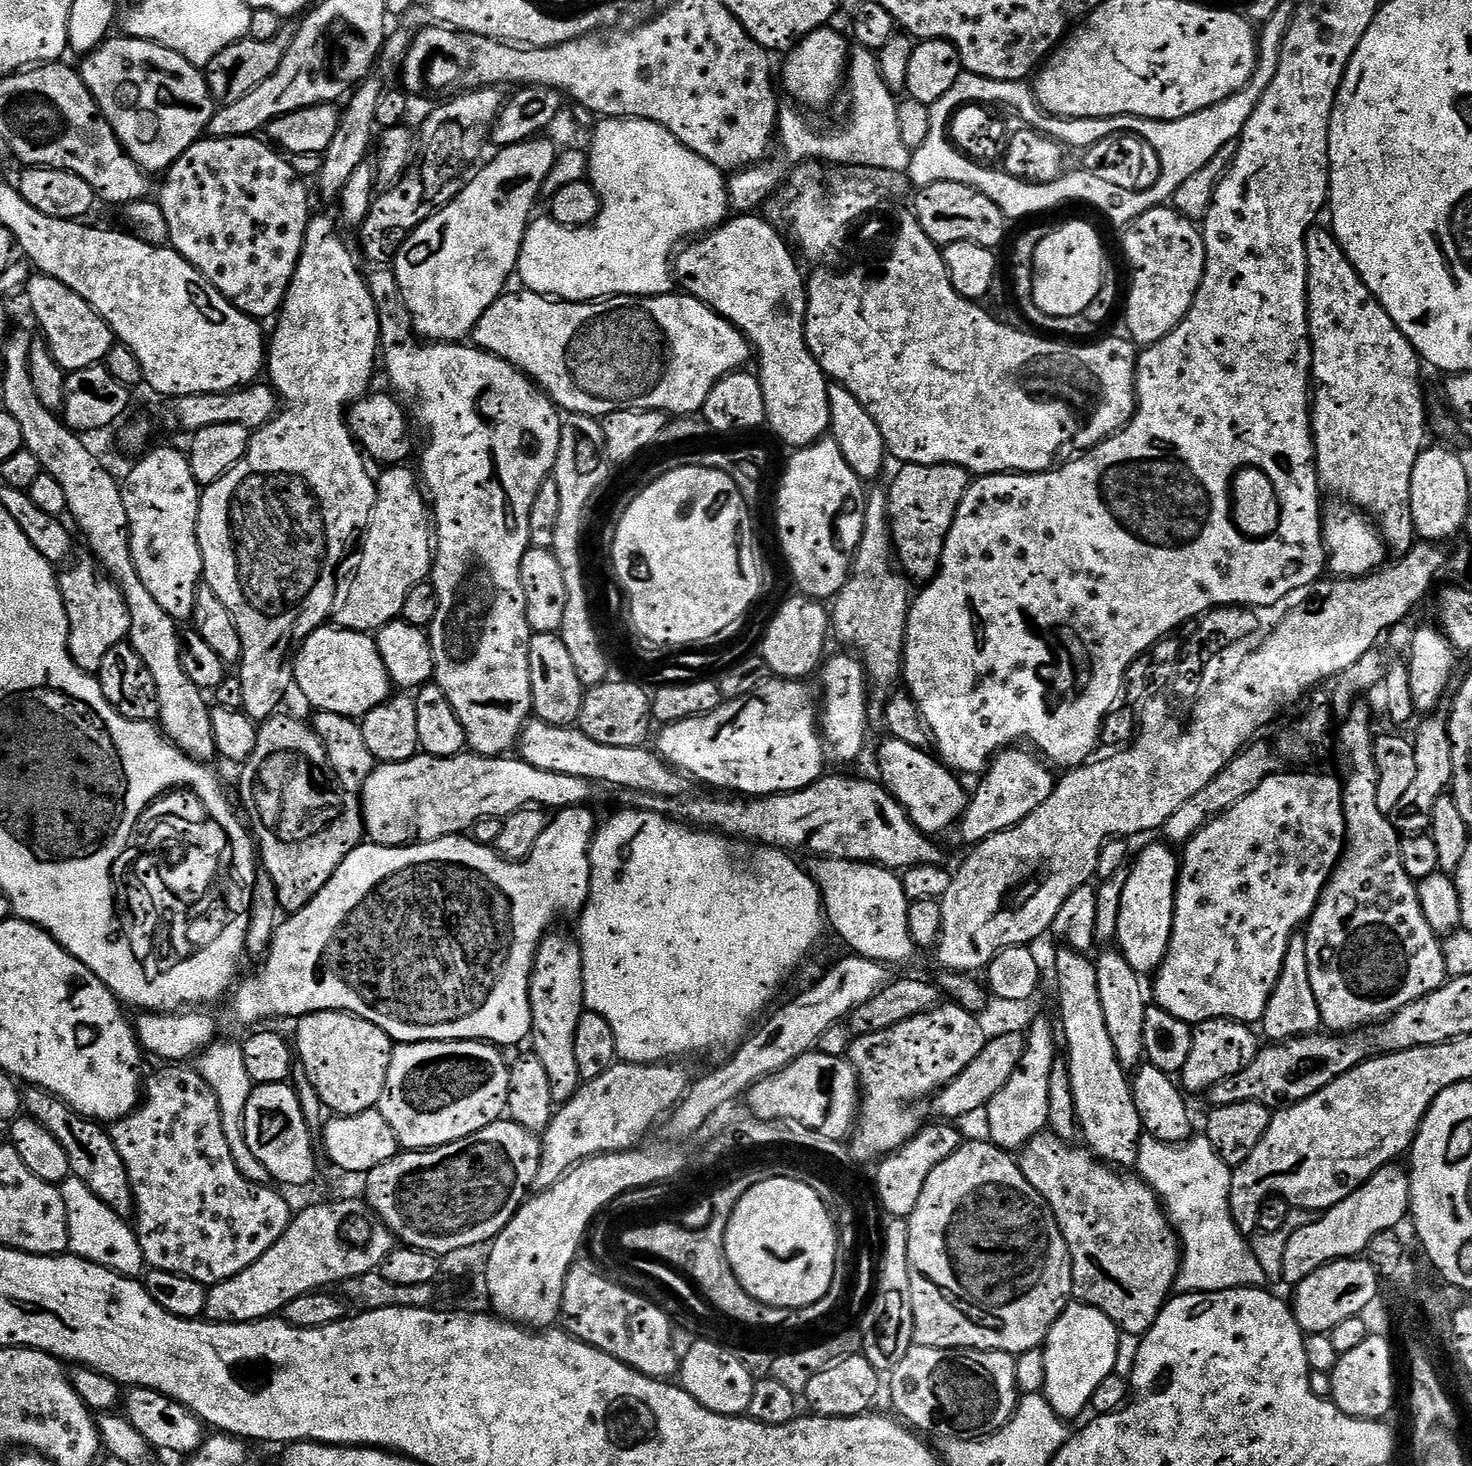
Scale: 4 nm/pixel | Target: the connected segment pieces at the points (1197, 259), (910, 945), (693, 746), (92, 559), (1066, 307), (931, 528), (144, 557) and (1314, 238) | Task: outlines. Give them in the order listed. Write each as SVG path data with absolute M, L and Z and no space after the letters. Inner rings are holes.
M1161 206L1146 210L1123 229L1124 256L1133 268L1132 285L1128 288L1128 305L1124 308L1124 320L1128 323L1127 335L1137 345L1156 344L1166 334L1170 334L1186 318L1190 306L1200 289L1204 277L1206 250L1201 229L1193 221L1187 220L1175 207Z
M812 858L809 861L806 868L820 888L823 915L830 928L840 935L840 940L848 947L849 953L885 966L904 964L912 955L917 955L917 946L910 938L910 924L908 922L910 901L904 896L903 879L893 869L882 868L879 864L870 864L859 860Z
M770 678L758 690L754 690L750 694L746 694L737 700L724 700L719 708L715 708L710 714L705 716L695 716L694 718L686 718L682 722L674 722L673 724L665 724L659 729L658 735L654 740L655 751L659 752L667 764L671 764L673 768L679 768L685 776L693 781L701 780L704 784L709 784L712 788L725 788L725 793L739 794L744 798L759 798L762 796L778 796L781 792L797 792L806 786L810 786L815 780L825 775L824 756L826 760L826 741L822 735L821 729L818 727L818 704L808 693L807 683L799 680L785 680L783 678Z
M88 550L79 552L75 553L74 559L63 569L65 572L59 573L58 579L66 606L70 654L82 671L96 674L99 673L102 658L106 658L106 653L113 646L125 643L130 630L130 614L126 610L126 602L120 588L104 571L96 556Z
M1072 220L1049 231L1036 247L1032 263L1032 301L1047 316L1082 316L1102 288L1104 244L1084 220Z
M905 464L901 472L886 488L888 493L888 522L892 527L892 547L897 553L904 555L903 571L913 581L927 582L936 576L940 569L942 550L946 546L946 538L950 534L950 526L958 514L958 506L966 494L970 483L970 473L962 466L953 464Z
M156 448L153 452L147 452L145 451L143 453L145 456L129 470L128 477L123 477L122 480L122 491L124 493L124 501L126 502L126 514L128 515L128 530L132 538L134 566L138 570L138 578L142 578L142 586L146 586L146 590L150 590L150 595L154 598L154 602L158 602L158 606L162 606L162 610L166 610L166 614L170 614L178 622L184 622L184 620L191 621L196 610L196 591L201 588L202 577L204 575L202 550L198 546L198 534L196 533L196 523L198 522L198 514L200 513L202 486L194 478L194 474L190 470L188 457L183 451L179 452L176 448Z
M1313 226L1304 235L1306 246L1306 266L1308 267L1308 336L1312 340L1312 370L1311 379L1320 383L1320 389L1315 389L1310 400L1310 415L1312 417L1312 443L1316 446L1316 476L1320 480L1321 489L1325 493L1333 492L1333 497L1347 502L1351 507L1359 510L1364 516L1371 518L1385 542L1387 551L1393 552L1393 557L1405 556L1417 543L1416 527L1410 510L1410 482L1414 474L1414 462L1418 462L1420 453L1425 447L1424 435L1430 432L1430 416L1424 409L1424 388L1420 385L1420 368L1422 361L1416 355L1416 347L1409 342L1398 330L1398 326L1386 314L1384 307L1370 294L1368 287L1362 282L1362 278L1354 270L1354 266L1348 261L1347 254L1342 246L1332 235L1327 227Z

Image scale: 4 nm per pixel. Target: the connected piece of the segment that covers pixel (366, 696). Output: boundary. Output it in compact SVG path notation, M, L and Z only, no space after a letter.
M335 626L314 629L300 645L294 661L294 684L316 712L353 718L364 717L394 692L375 639L366 632L351 632Z

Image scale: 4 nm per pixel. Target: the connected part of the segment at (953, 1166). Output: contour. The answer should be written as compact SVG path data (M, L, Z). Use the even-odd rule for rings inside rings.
M965 1139L961 1143L958 1150L954 1150L954 1154L950 1154L950 1158L946 1158L946 1162L942 1162L938 1166L934 1166L930 1178L926 1178L926 1186L922 1186L922 1194L918 1198L918 1206L914 1206L914 1210L906 1217L908 1222L908 1269L910 1270L910 1298L912 1299L912 1309L914 1310L914 1330L912 1335L915 1343L922 1346L934 1346L935 1348L977 1348L983 1352L1011 1352L1019 1354L1026 1350L1034 1350L1043 1345L1044 1339L1048 1336L1050 1326L1054 1326L1054 1322L1058 1322L1058 1318L1062 1314L1062 1310L1066 1310L1066 1306L1073 1299L1072 1294L1072 1259L1068 1253L1066 1242L1062 1238L1062 1230L1058 1226L1058 1222L1054 1218L1054 1214L1050 1210L1050 1206L1046 1202L1046 1198L1042 1198L1042 1194L1038 1194L1038 1190L1034 1190L1034 1186L1030 1186L1030 1182L1026 1182L1026 1174L1022 1174L1017 1157L1011 1151L999 1148L998 1145L989 1142L987 1139L968 1140Z

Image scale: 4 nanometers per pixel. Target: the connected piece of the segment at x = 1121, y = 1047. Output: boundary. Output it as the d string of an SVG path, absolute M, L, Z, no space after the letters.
M1118 950L1102 953L1100 957L1095 957L1094 963L1098 974L1098 998L1102 1001L1106 1031L1110 1034L1110 1042L1114 1042L1114 1054L1118 1054L1118 1062L1126 1070L1135 1070L1144 1060L1142 1025L1146 1022L1146 1010L1150 1007L1146 999L1146 984L1144 988L1140 981L1143 980L1141 973L1134 971Z

